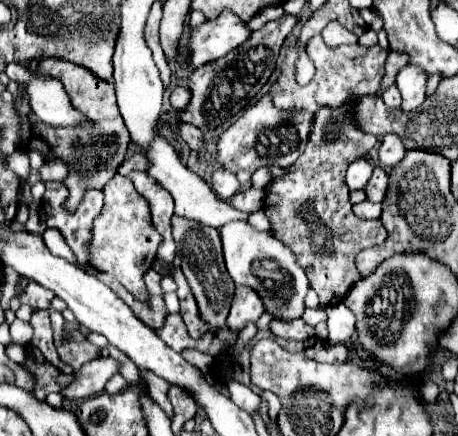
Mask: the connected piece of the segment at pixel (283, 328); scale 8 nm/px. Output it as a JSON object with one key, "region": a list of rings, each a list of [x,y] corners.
{"region":[[[272,319],[272,321],[270,321],[270,331],[272,331],[276,337],[296,339],[296,341],[304,341],[304,339],[308,339],[308,337],[314,337],[314,327],[306,325],[302,319],[294,319],[294,321]]]}

